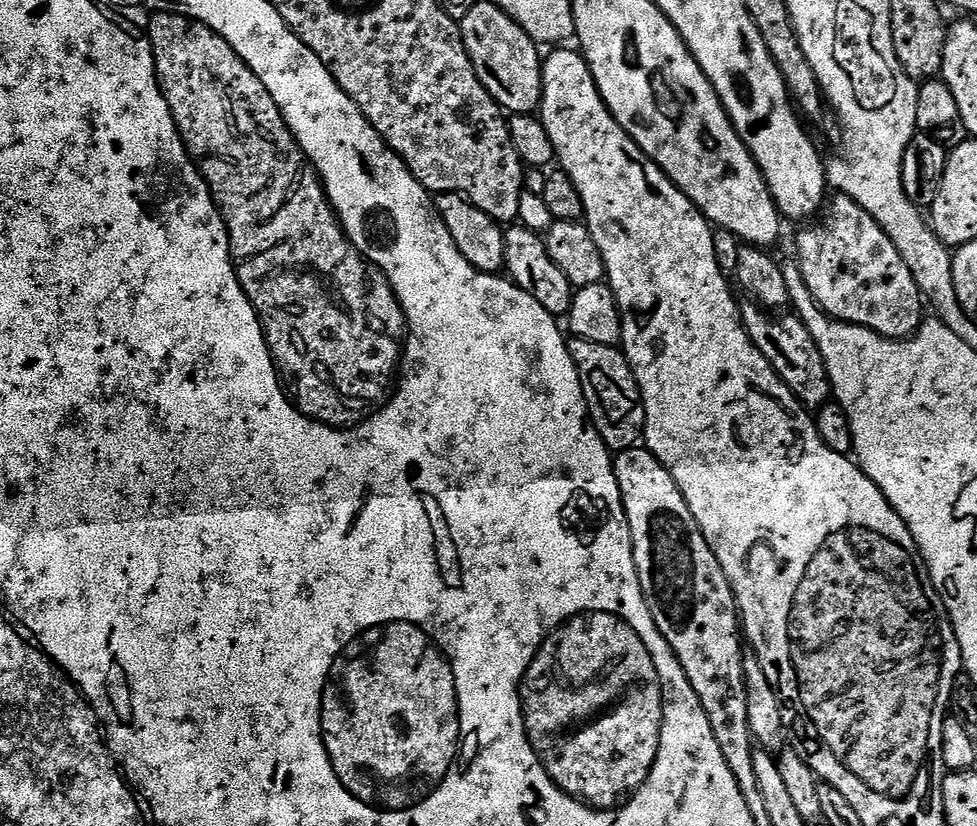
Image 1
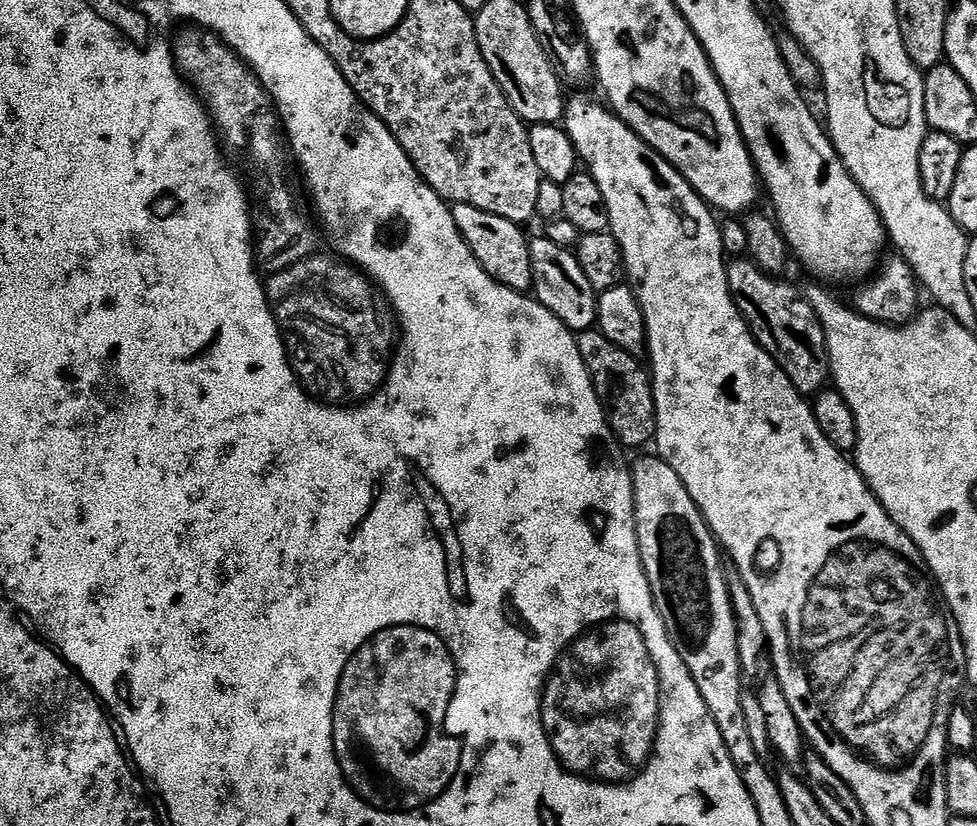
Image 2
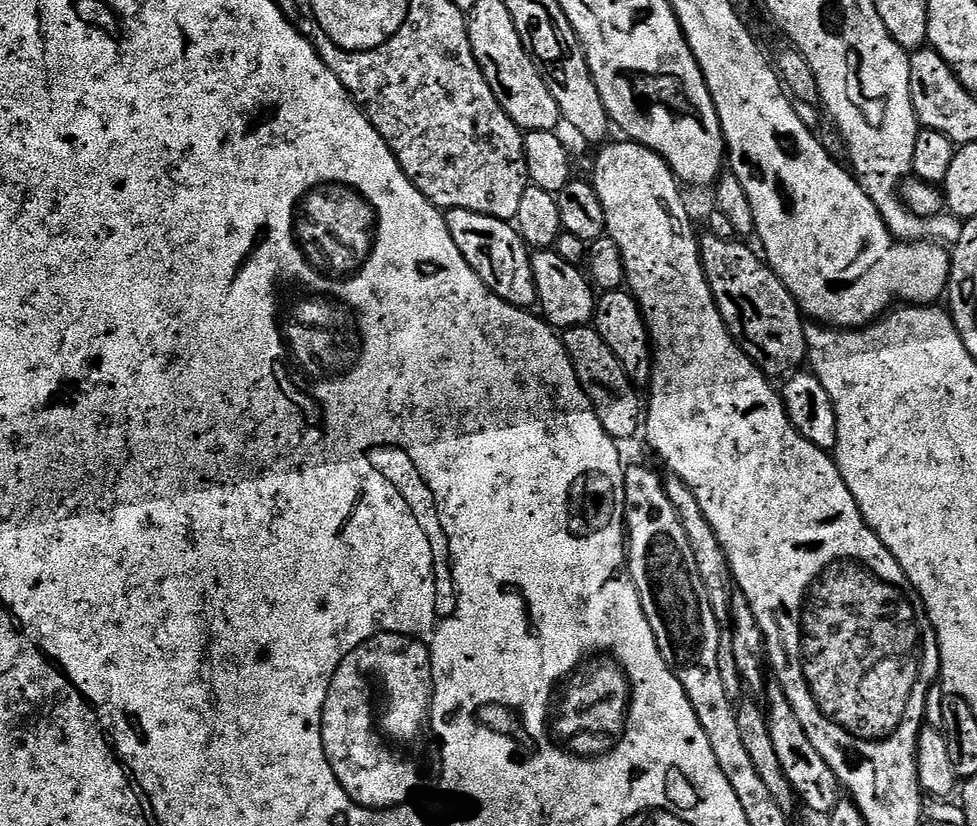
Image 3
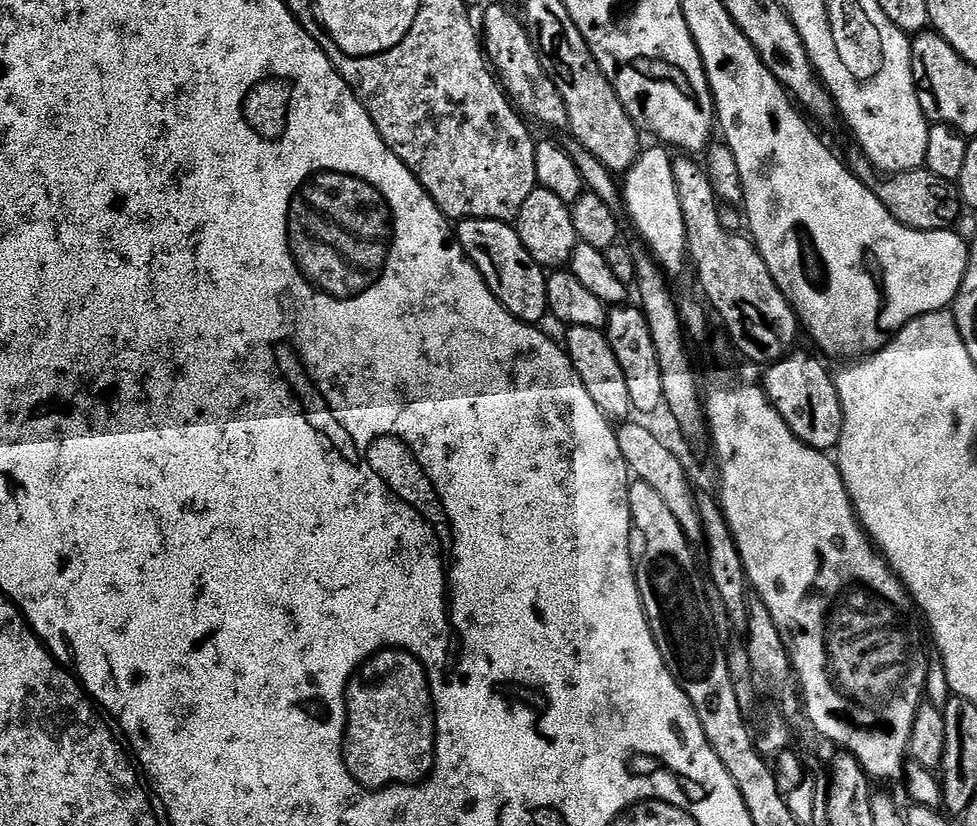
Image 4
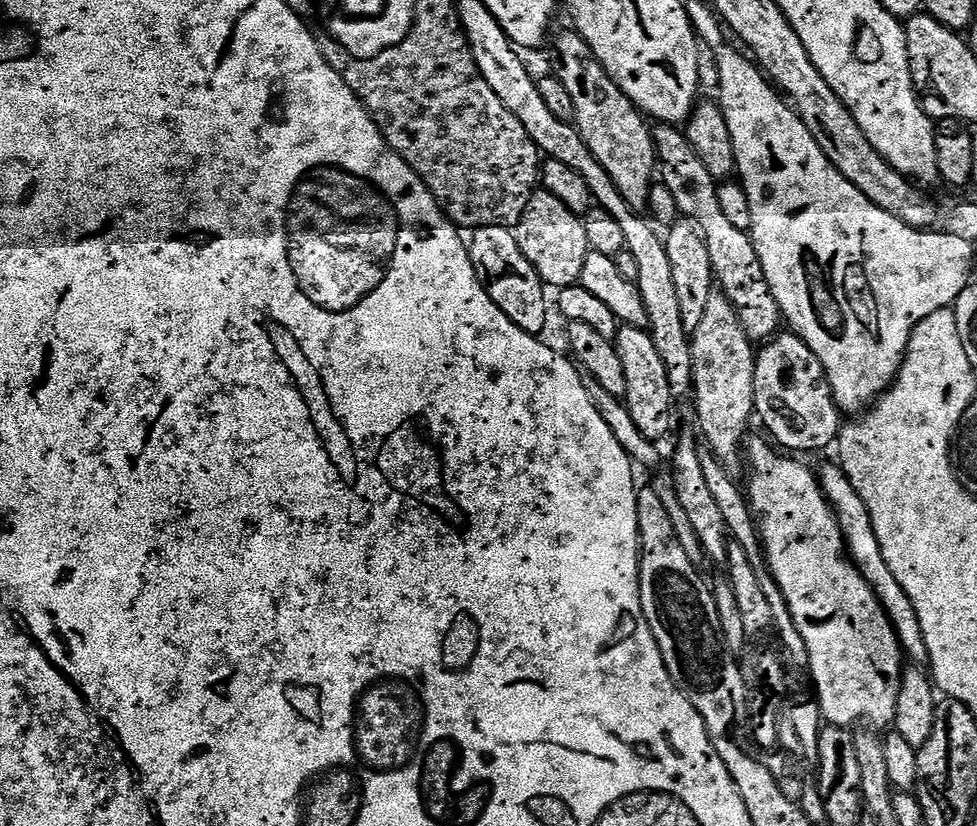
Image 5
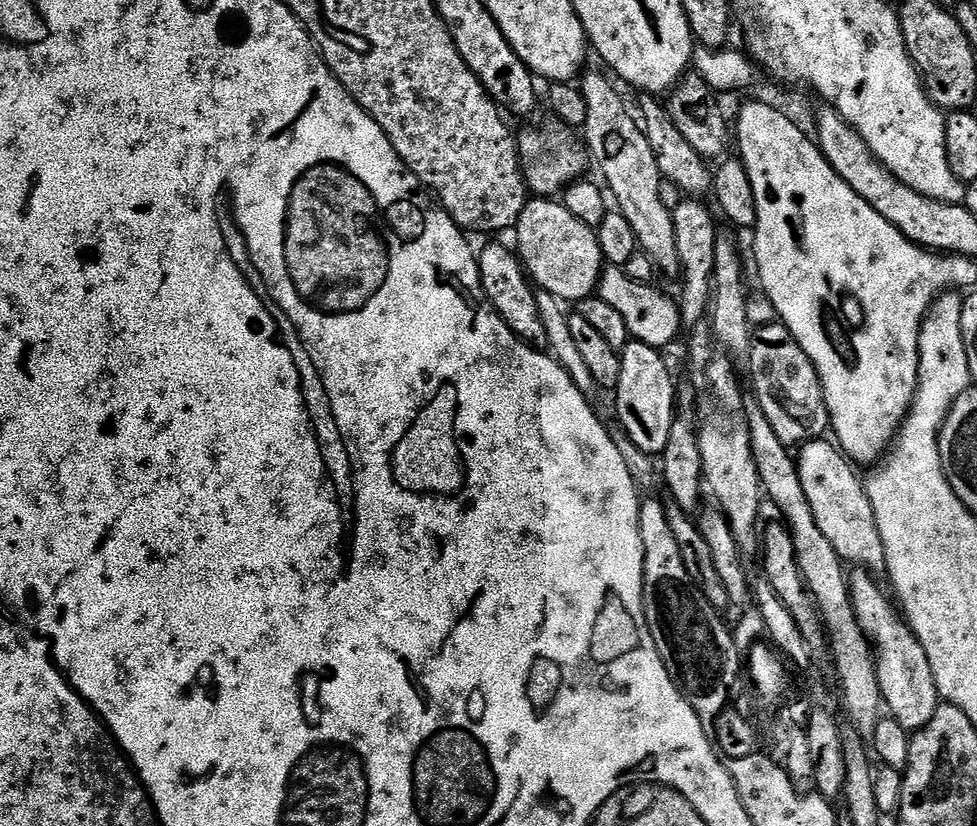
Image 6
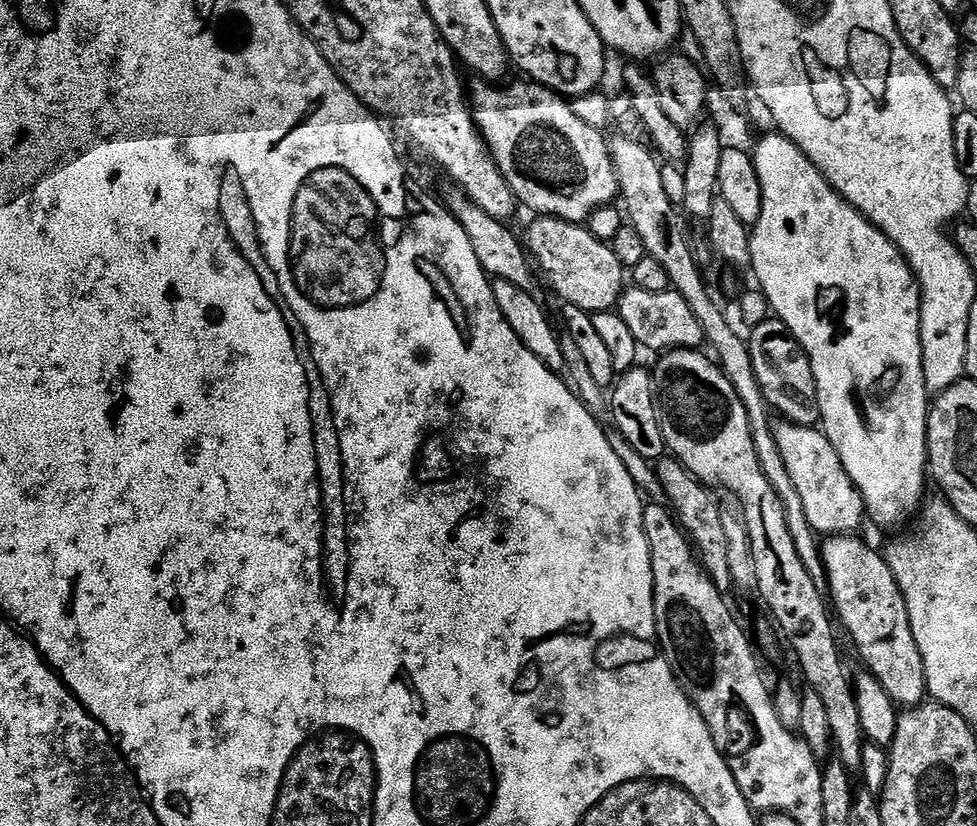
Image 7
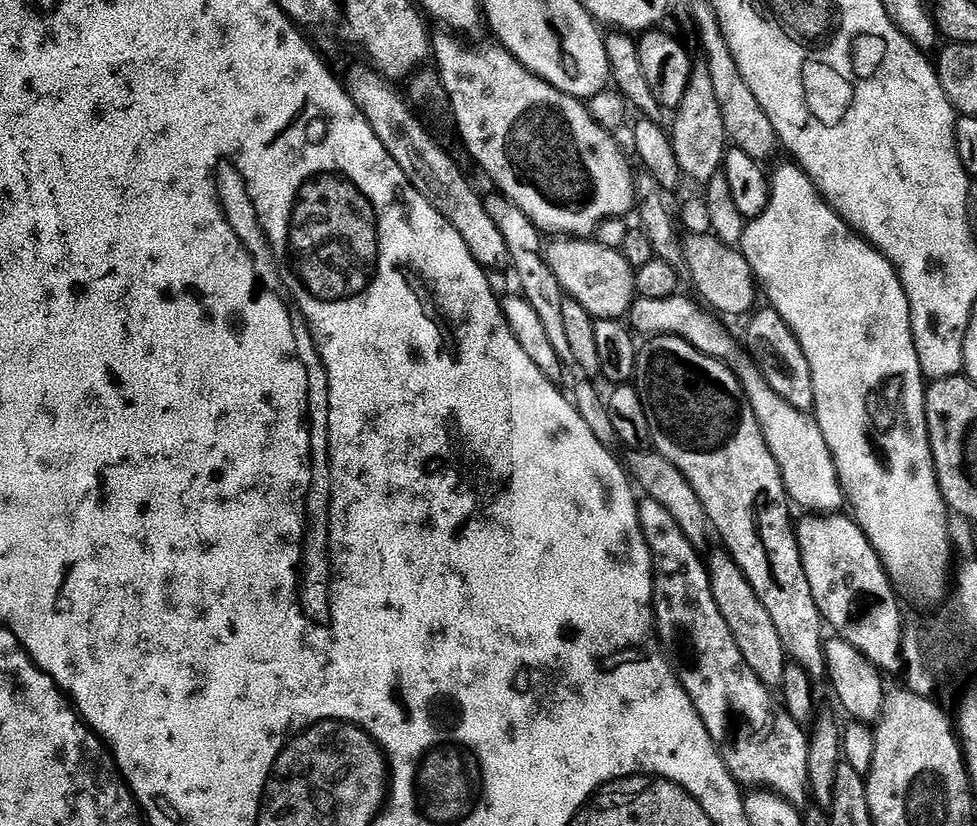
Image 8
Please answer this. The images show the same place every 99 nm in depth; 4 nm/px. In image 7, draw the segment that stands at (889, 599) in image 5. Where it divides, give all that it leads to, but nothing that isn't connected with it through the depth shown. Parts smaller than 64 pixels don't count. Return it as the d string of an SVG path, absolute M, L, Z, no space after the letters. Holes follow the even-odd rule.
M807 424L771 425L772 437L776 440L778 454L785 463L786 474L802 500L802 510L806 510L808 524L812 531L824 536L842 536L857 531L860 523L865 523L864 500L860 491L850 482L834 446L824 437L819 427Z

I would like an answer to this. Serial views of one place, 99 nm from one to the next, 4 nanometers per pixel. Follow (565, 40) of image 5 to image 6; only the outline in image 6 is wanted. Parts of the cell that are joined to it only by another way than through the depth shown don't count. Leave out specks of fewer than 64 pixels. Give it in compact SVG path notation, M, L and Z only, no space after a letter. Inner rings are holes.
M587 72L583 73L578 84L586 102L583 143L594 164L600 167L600 172L608 183L607 191L610 196L612 191L612 196L616 199L615 207L629 222L639 251L647 255L659 271L661 268L666 275L679 277L680 263L677 247L674 246L672 208L662 202L662 177L648 136L637 117L628 113L619 90L602 73Z

